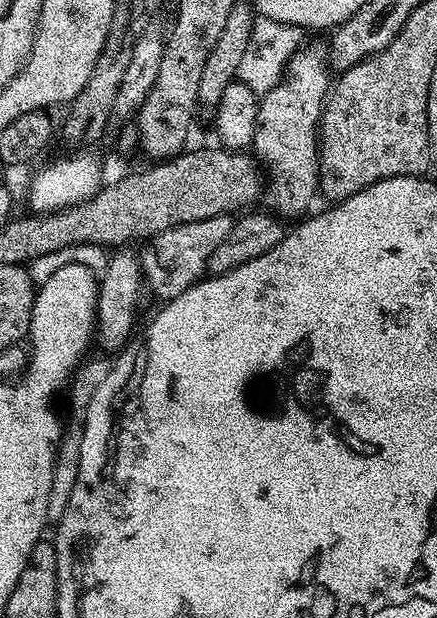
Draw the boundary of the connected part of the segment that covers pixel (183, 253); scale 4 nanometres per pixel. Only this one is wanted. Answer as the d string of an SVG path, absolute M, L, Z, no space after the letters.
M227 215L197 219L197 223L174 225L172 229L150 238L142 246L144 249L141 249L141 264L146 288L148 285L157 296L163 297L164 302L169 302L189 287L196 285L207 273L207 264L213 251L217 251L217 247L225 243L232 224L232 218Z

